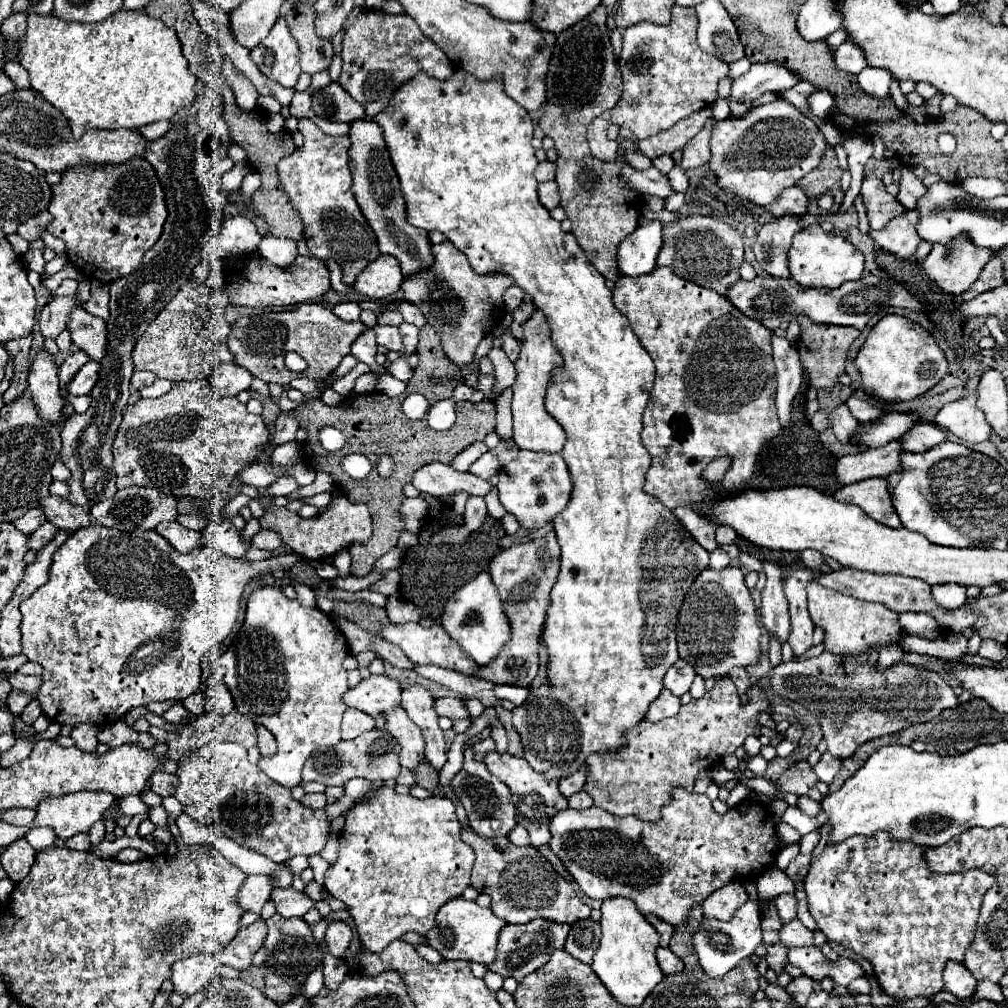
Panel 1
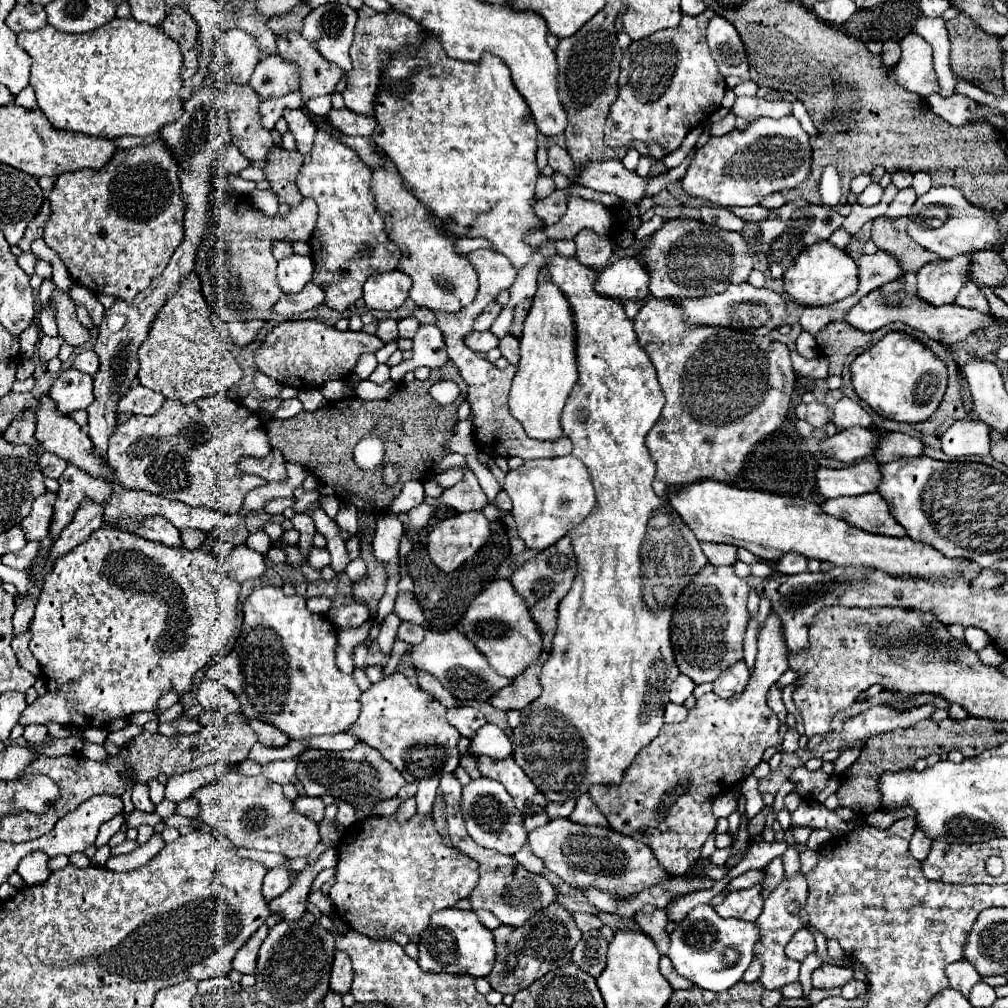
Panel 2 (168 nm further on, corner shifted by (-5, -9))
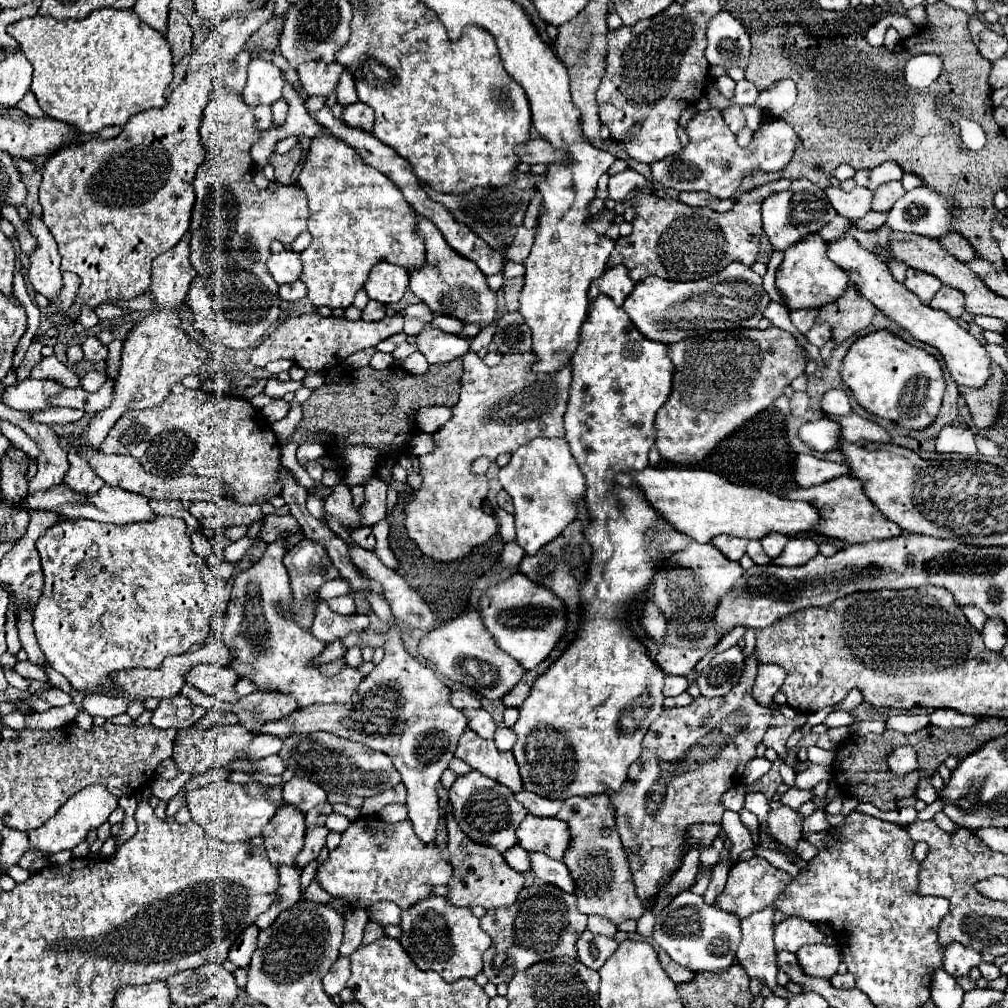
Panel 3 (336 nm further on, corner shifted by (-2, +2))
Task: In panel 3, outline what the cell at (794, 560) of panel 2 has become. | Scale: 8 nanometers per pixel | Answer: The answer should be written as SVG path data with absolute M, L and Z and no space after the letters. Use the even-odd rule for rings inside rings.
M769 533L769 535L765 535L765 539L761 539L761 545L763 545L765 553L771 559L775 559L775 557L781 555L781 551L783 551L783 547L785 547L787 541L789 541L789 537L785 537L781 533Z

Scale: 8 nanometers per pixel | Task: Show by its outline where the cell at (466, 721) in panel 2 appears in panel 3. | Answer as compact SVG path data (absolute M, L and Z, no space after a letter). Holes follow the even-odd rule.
M469 709L469 711L465 711L465 715L469 717L469 729L473 729L477 735L481 735L485 739L493 739L497 725L485 709Z

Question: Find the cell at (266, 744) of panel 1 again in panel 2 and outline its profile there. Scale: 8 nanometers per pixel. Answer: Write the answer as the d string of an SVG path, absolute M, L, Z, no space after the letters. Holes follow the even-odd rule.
M250 720L250 726L252 730L258 734L258 740L260 744L264 746L270 746L270 748L282 748L286 746L290 740L286 734L282 734L278 728L266 724L266 722L260 722L260 720Z

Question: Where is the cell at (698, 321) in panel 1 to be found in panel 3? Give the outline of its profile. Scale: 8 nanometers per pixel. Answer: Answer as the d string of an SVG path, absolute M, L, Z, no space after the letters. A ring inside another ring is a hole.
M767 327L763 331L759 329L733 329L733 331L711 331L703 337L693 337L693 339L685 339L685 341L679 341L679 343L671 343L669 345L669 357L671 361L675 363L675 377L673 377L673 393L671 397L667 399L667 403L659 409L657 413L657 419L655 419L655 425L657 425L657 441L655 445L659 447L661 451L661 457L671 461L671 463L681 463L681 465L689 465L689 463L697 463L701 461L705 455L709 455L721 439L725 439L727 435L731 435L735 429L739 429L745 421L749 421L751 417L755 417L757 413L761 413L763 409L767 409L769 405L773 405L773 401L783 393L783 387L791 385L791 381L799 375L803 375L805 371L805 365L809 361L809 355L807 351L801 349L799 341L795 335L783 331L783 329L777 329L777 327Z

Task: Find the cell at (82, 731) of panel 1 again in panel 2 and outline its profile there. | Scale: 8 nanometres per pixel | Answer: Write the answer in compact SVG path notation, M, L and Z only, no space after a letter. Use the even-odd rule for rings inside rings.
M120 812L114 820L108 820L108 822L104 822L104 826L100 828L100 832L98 832L98 838L96 838L96 842L94 842L94 846L96 848L100 848L100 846L104 846L104 844L108 844L108 840L120 830L120 826L124 824L126 820L124 820L124 812Z

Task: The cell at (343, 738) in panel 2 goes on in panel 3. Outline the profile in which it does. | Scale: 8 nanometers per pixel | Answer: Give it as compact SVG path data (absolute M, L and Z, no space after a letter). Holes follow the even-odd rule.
M255 735L253 743L251 743L251 751L249 751L249 759L253 757L269 757L275 755L279 751L279 747L283 747L283 739L277 739L271 735Z

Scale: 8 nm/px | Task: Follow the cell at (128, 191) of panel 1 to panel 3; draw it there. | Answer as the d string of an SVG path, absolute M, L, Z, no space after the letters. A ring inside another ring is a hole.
M233 63L223 67L201 67L195 73L187 73L183 83L167 97L163 109L149 109L133 115L113 139L105 141L93 137L87 143L63 147L55 151L41 169L43 183L39 187L39 201L43 207L43 223L59 245L61 271L71 271L81 279L77 299L67 311L73 321L79 321L81 307L95 309L101 303L127 301L149 291L153 259L175 247L189 231L191 209L195 203L191 181L205 159L199 139L203 107L209 99L211 81L225 75L231 65Z

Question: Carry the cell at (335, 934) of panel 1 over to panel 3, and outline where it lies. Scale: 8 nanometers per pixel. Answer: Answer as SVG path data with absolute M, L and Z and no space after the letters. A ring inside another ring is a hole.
M339 957L333 967L329 969L329 973L323 977L323 991L329 995L329 997L335 997L339 995L343 989L345 989L345 983L351 975L351 963L347 957Z

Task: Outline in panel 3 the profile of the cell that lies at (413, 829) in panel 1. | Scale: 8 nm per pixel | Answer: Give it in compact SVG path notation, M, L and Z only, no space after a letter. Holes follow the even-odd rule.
M359 817L341 835L337 849L321 861L315 879L335 895L345 897L353 907L367 909L377 901L393 901L401 909L409 909L417 901L431 895L433 885L447 885L453 867L443 861L437 845L423 845L409 821L385 823L379 817Z

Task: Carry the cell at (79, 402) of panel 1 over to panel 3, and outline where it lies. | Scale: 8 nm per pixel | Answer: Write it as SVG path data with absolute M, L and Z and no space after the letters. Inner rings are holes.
M49 407L41 411L29 411L31 419L37 423L45 425L55 425L55 423L75 423L83 417L83 411L79 409L59 409L59 407Z

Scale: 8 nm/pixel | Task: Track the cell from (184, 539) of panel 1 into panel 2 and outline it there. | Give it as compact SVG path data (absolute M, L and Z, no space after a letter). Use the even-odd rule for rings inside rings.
M162 516L146 518L142 522L142 526L136 530L136 534L142 536L142 538L148 538L148 540L154 540L154 542L160 542L160 544L166 544L166 546L172 546L172 548L182 546L180 530L176 526L172 526Z

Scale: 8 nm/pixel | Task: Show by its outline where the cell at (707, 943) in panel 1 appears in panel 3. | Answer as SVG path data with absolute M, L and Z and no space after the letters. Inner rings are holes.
M681 891L659 915L653 927L653 941L679 965L701 971L721 971L735 963L735 949L741 941L741 927L737 915L711 907L701 895L693 891Z

